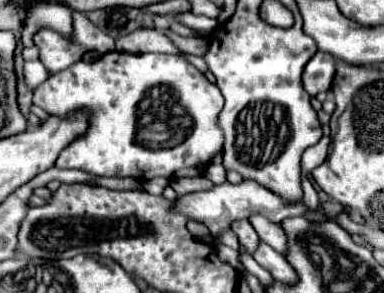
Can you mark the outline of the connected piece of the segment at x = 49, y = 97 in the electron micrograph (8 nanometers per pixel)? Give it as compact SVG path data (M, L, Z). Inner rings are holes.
M110 51L92 63L76 61L34 89L34 105L60 119L66 119L80 109L88 111L90 123L86 133L78 135L68 147L64 147L56 159L56 167L60 169L84 169L94 175L134 177L140 181L152 177L200 177L222 151L224 143L222 131L216 125L216 117L224 105L218 85L210 83L204 73L178 55L132 55Z

